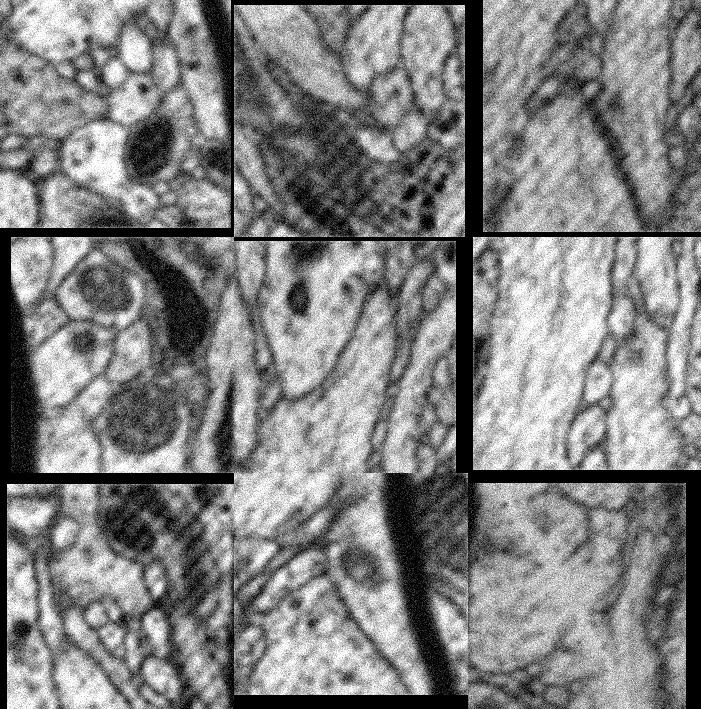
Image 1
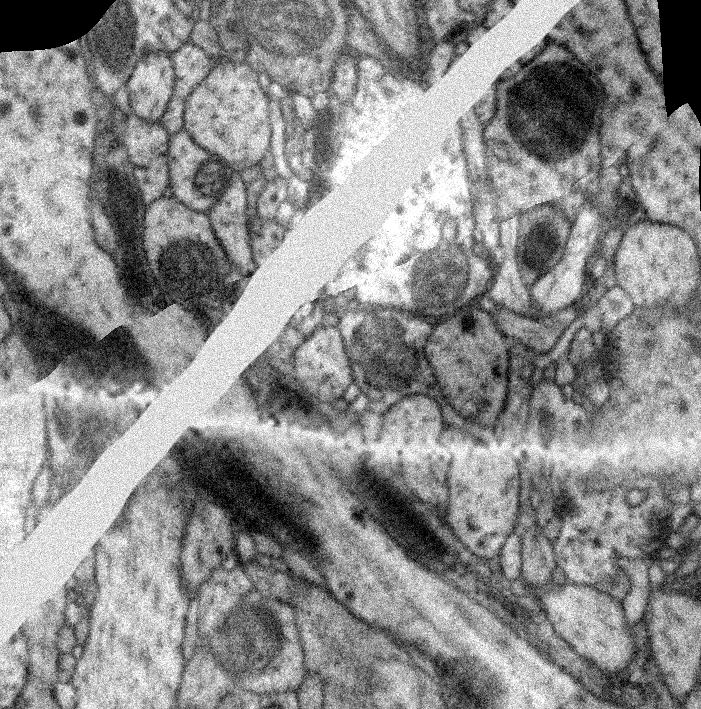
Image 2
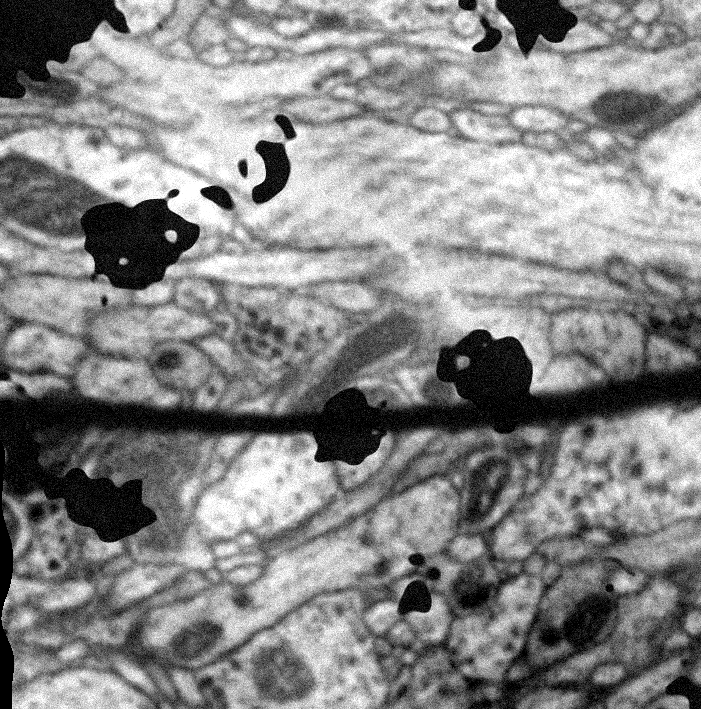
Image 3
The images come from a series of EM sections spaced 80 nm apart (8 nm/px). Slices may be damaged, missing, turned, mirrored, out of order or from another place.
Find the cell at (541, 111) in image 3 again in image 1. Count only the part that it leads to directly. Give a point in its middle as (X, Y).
(601, 0)

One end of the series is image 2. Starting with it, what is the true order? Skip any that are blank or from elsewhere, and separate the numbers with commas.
2, 1, 3

